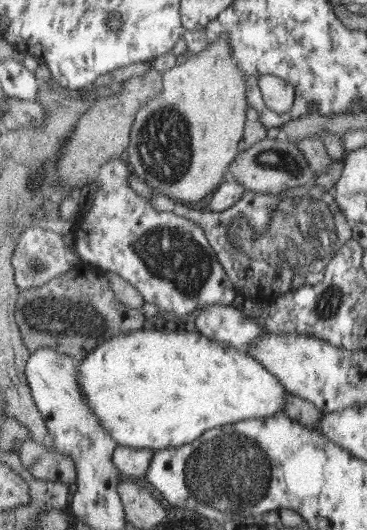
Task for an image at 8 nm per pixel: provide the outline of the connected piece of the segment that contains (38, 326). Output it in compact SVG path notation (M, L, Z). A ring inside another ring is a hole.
M85 262L52 284L21 290L16 318L22 338L31 352L43 347L58 349L61 346L63 354L77 361L111 337L137 331L145 324L141 308L131 309L115 299L107 272Z

